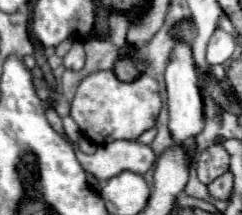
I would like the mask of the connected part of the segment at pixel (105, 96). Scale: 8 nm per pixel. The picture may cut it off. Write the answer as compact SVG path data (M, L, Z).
M96 70L84 76L78 84L76 96L72 100L70 116L78 124L80 132L94 144L104 144L108 140L136 140L144 130L156 124L162 100L158 94L158 82L140 74L132 82L122 82L116 78L114 70Z

